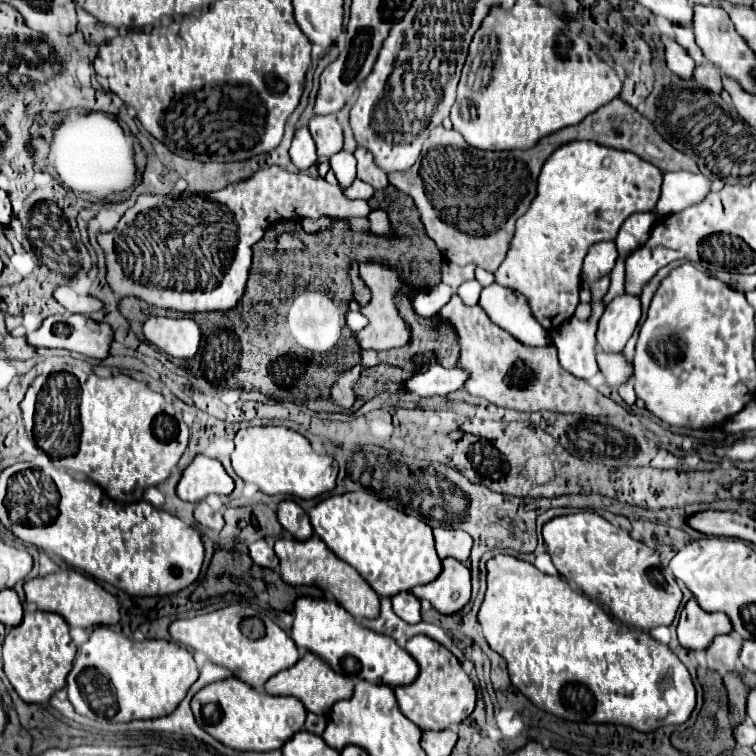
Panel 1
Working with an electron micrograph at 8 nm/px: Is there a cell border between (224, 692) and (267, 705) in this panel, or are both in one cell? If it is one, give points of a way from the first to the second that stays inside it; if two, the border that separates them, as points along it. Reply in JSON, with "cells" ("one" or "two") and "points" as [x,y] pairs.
{"cells":"one","points":[[263,713]]}

